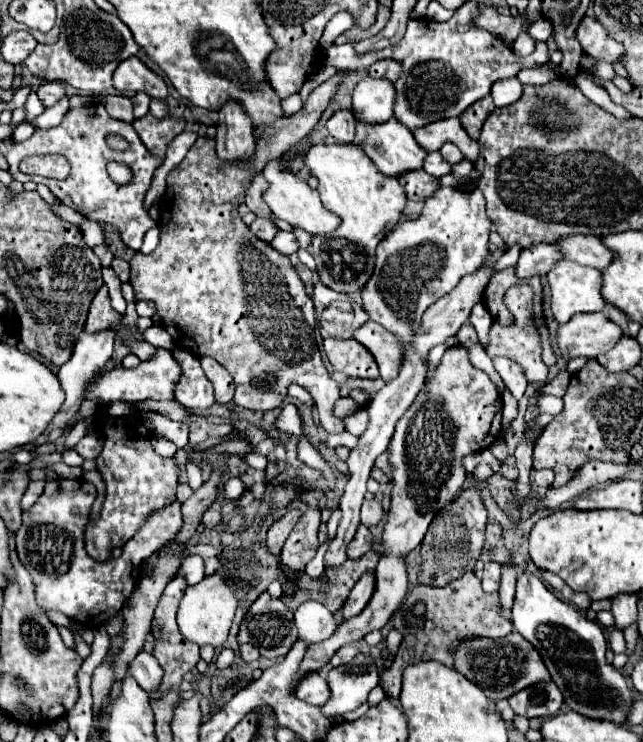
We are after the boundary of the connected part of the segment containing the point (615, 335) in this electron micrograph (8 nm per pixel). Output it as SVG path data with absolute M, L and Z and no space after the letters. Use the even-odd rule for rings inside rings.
M603 312L595 314L575 314L571 322L561 324L557 332L559 348L567 360L577 356L597 358L605 354L619 342L623 330L615 326Z

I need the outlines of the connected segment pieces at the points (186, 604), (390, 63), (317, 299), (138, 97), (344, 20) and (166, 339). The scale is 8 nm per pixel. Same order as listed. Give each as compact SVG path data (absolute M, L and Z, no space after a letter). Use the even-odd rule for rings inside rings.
M213 572L213 574L205 576L199 584L187 586L185 596L181 598L181 604L179 604L177 624L179 624L181 634L187 640L191 640L199 646L211 644L213 648L219 648L219 646L223 646L223 642L229 636L229 628L231 628L235 610L237 610L237 598L227 584L227 576L223 572Z
M379 60L370 66L368 71L370 76L381 76L381 78L387 78L389 82L395 82L397 74L401 72L401 66L395 60L383 60L383 62Z
M317 282L317 284L313 284L313 294L311 294L311 298L313 298L313 302L315 302L315 310L317 310L317 316L323 312L323 308L329 304L329 302L333 302L333 300L351 300L347 294L337 294L337 292L333 292L333 290L329 290L327 286L323 286L321 282Z
M139 92L139 94L135 94L133 98L131 98L131 102L133 102L133 108L135 108L135 120L137 118L143 118L145 114L147 114L147 110L149 110L149 96L145 94L145 92Z
M345 11L338 12L329 20L320 39L320 47L326 49L334 44L335 39L350 30L354 25L352 16Z
M154 325L144 332L139 329L138 331L142 334L145 341L155 347L163 347L169 350L174 350L176 347L171 335L165 330L165 328L162 328L159 325Z

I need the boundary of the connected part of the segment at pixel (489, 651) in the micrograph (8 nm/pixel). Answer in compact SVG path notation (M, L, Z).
M511 632L499 640L473 638L461 642L459 650L455 652L455 670L479 686L491 700L505 700L527 686L551 680L543 658L519 632Z

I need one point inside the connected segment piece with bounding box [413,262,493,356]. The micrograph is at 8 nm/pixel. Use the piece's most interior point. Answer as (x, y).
(443, 319)

